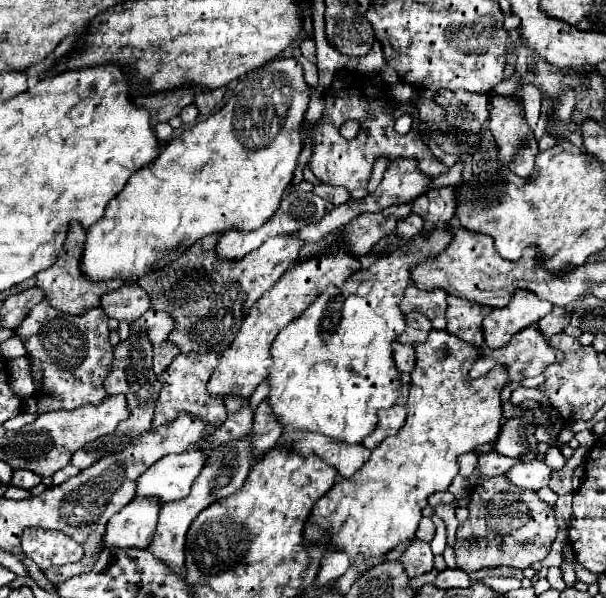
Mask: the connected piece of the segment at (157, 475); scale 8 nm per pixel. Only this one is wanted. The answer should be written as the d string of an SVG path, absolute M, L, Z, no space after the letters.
M201 450L167 454L139 476L135 498L157 498L161 504L181 500L189 494L203 466L205 456Z

